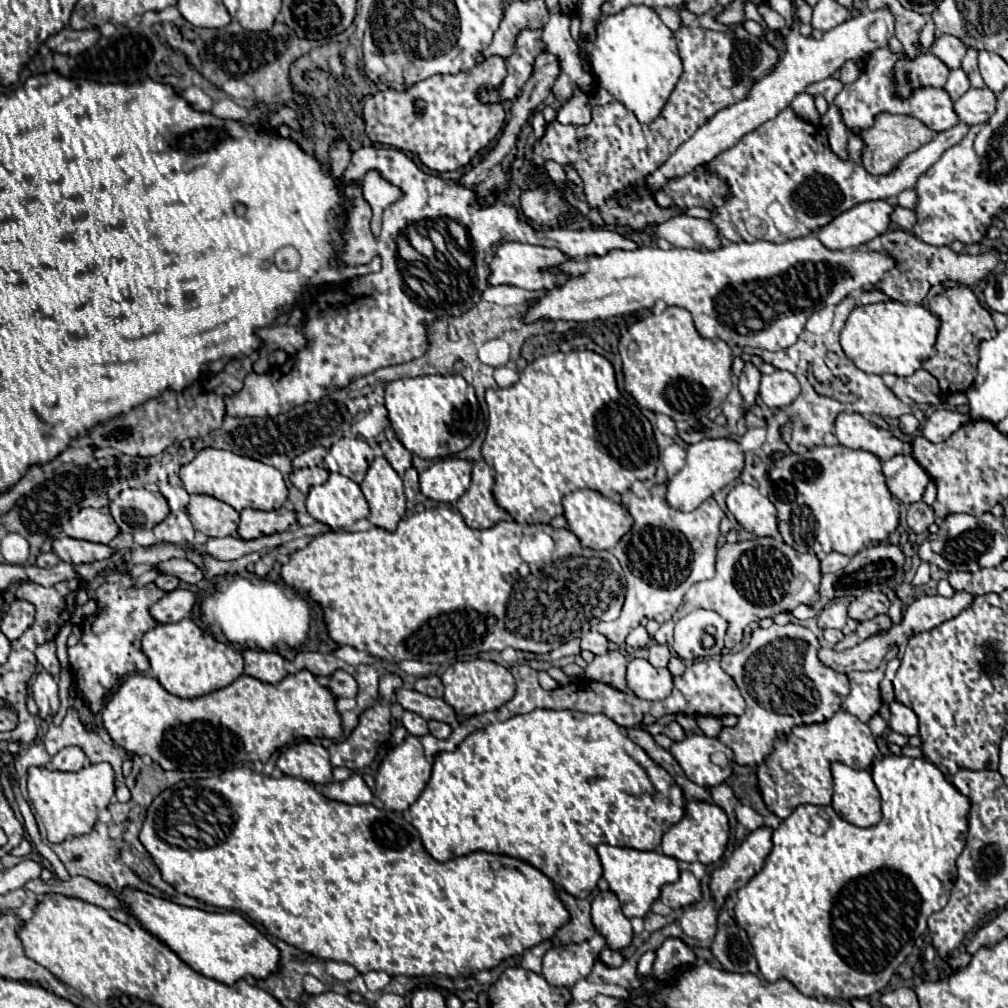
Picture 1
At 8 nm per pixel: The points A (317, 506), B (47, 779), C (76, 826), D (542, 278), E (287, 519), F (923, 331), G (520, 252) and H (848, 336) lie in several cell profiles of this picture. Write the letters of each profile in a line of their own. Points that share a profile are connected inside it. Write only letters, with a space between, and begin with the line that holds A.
A
B C
D G
E
F H

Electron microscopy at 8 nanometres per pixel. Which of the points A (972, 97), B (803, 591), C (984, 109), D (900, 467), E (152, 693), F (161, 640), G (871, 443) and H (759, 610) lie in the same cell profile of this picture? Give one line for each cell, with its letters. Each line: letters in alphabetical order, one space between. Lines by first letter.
A C
B H
D
E
F
G

